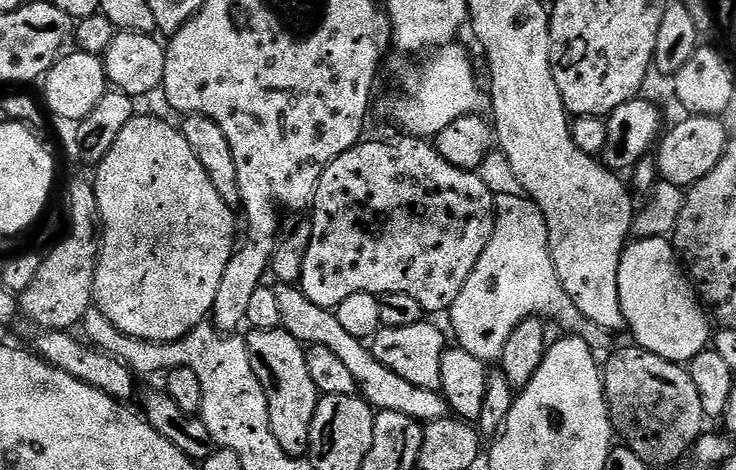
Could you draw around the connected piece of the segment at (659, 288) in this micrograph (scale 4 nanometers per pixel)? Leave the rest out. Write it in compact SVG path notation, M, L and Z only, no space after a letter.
M659 236L645 240L633 239L620 256L618 272L618 292L622 303L625 327L630 330L633 343L667 361L687 365L699 352L709 347L714 328L709 313L696 295L677 255L671 239Z

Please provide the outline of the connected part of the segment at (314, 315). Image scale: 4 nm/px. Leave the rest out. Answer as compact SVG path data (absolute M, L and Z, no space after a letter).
M277 283L275 285L278 310L282 314L280 327L285 328L299 344L305 346L326 346L338 362L346 365L346 370L355 378L358 385L359 395L363 396L373 409L385 412L394 410L394 414L406 414L406 418L419 420L426 425L435 420L445 419L449 415L448 403L444 401L443 395L434 390L422 390L422 386L413 386L406 382L406 378L394 374L390 366L382 366L378 358L374 358L371 347L365 341L354 338L338 322L335 311L322 306L314 306L310 298L297 285Z

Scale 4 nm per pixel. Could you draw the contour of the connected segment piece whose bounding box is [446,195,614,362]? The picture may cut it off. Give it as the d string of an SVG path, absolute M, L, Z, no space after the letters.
M516 196L510 197L508 204L501 208L499 205L486 250L482 250L478 266L474 266L470 278L466 278L466 286L462 286L462 294L454 298L446 313L447 319L452 319L455 343L466 350L466 354L474 354L474 358L496 362L502 350L506 350L506 338L514 334L522 321L553 316L565 328L565 333L583 336L597 353L611 353L613 333L604 332L602 326L594 326L594 322L587 320L578 306L570 302L550 258L544 219L531 207L523 208L521 197Z

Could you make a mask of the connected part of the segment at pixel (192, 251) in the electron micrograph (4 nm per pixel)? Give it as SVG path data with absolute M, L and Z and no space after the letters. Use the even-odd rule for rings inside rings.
M133 116L95 172L94 204L100 207L98 220L103 231L104 228L108 231L108 248L101 247L98 252L92 291L94 307L106 314L122 334L149 340L158 346L173 344L211 313L214 298L218 298L222 273L238 240L233 209L228 208L218 190L214 190L206 170L202 170L202 162L198 162L198 154L194 154L179 127L156 116ZM139 220L144 220L145 226L160 236L157 248L131 248L128 245L140 240L139 234L132 232L132 224Z

